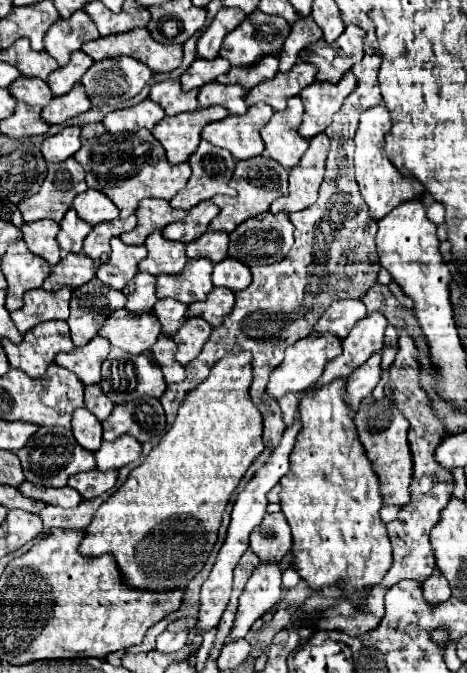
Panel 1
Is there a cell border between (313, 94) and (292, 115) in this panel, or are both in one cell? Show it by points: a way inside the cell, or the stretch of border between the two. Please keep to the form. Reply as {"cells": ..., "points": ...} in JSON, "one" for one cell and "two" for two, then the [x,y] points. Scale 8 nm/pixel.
{"cells":"two","points":[[299,96],[303,103],[304,114],[298,133],[304,139],[309,140]]}

